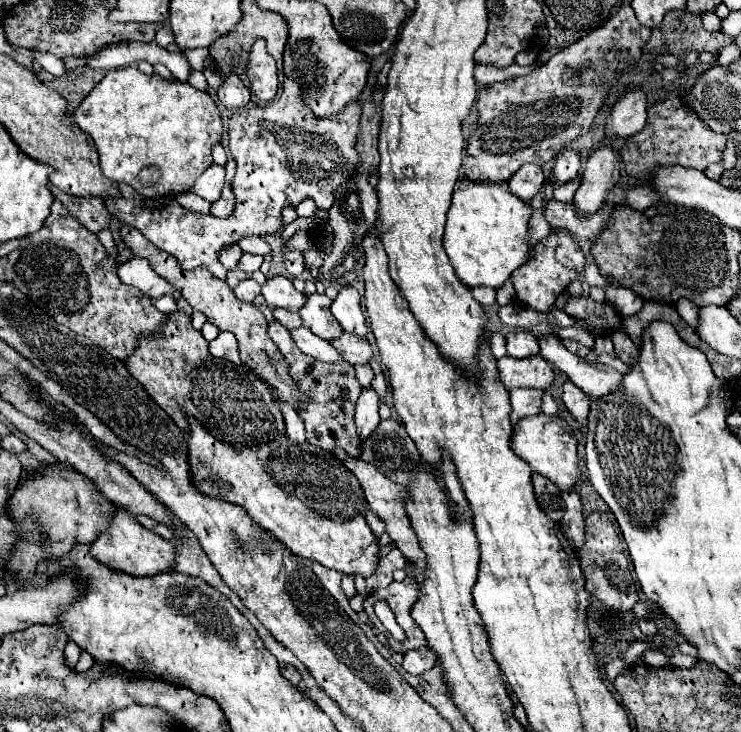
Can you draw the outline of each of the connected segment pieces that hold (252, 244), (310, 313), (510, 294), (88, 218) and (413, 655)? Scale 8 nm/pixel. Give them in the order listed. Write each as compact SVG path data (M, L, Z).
M243 237L239 241L239 247L245 251L245 253L257 253L257 255L267 255L271 253L271 245L263 239L263 237Z
M313 293L313 295L307 295L307 301L299 311L303 325L311 329L317 337L327 339L327 341L337 339L343 331L337 319L331 315L329 307L331 307L331 299L327 295Z
M507 281L501 289L497 289L497 303L499 305L509 305L515 297L515 289L513 289L513 283Z
M49 185L49 189L63 203L63 207L75 219L79 219L81 225L85 225L89 231L99 233L101 229L109 227L111 215L107 213L107 207L105 207L101 197L73 197L73 195L67 195L53 185Z
M421 647L421 649L413 649L413 651L407 651L403 655L403 669L411 675L421 675L423 671L431 669L433 665L437 665L437 657L433 655L431 649L427 647Z

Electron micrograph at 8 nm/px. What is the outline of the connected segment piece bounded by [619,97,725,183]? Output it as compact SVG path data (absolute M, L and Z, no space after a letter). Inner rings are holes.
M681 97L657 101L647 109L647 125L637 135L629 137L621 147L621 159L627 175L647 183L647 173L665 165L681 165L705 171L711 163L721 161L725 149L725 135L717 135L701 123L701 119L685 105Z

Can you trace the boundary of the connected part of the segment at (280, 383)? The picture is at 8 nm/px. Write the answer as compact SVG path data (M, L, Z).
M121 225L119 229L121 233L121 239L125 241L125 245L131 249L131 253L135 257L143 257L149 261L151 269L155 273L159 273L163 279L167 279L169 283L173 283L179 291L181 291L181 297L185 297L189 301L189 305L195 309L195 311L201 311L205 313L207 321L211 321L219 331L231 331L235 337L237 337L237 343L239 343L239 355L243 359L243 363L257 375L257 377L263 377L267 381L269 387L273 387L279 397L283 401L287 401L291 407L297 405L297 385L291 381L289 377L289 369L285 365L285 359L281 357L277 345L273 345L271 337L267 335L267 319L265 315L253 305L253 303L243 303L235 297L235 293L229 289L229 285L223 281L223 279L217 279L215 275L211 275L209 269L201 267L201 269L191 269L191 271L185 271L181 269L179 261L173 259L169 253L163 253L161 249L157 249L153 243L149 243L137 229L129 227L129 225Z

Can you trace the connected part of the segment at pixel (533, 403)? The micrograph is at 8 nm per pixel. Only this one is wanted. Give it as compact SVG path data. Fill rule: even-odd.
M513 389L511 391L511 423L517 423L523 417L541 413L541 395L537 389Z

